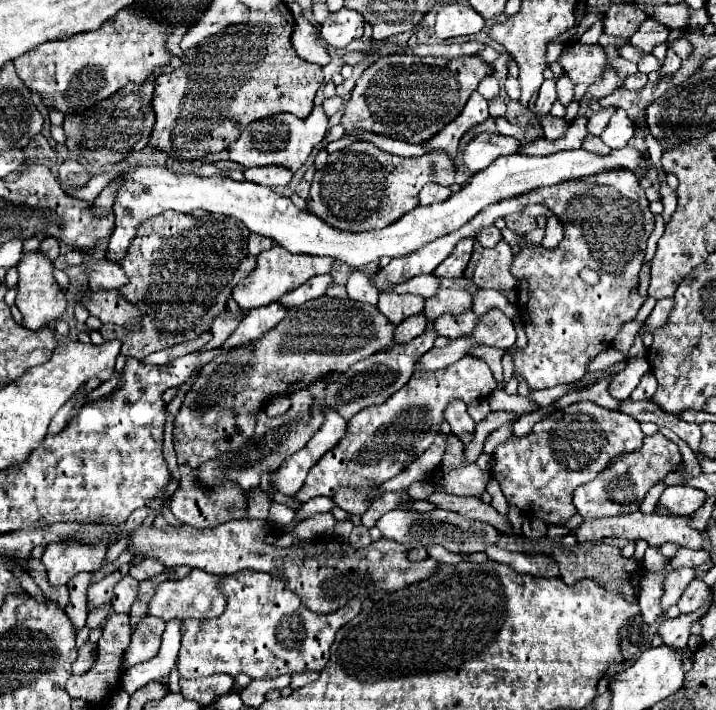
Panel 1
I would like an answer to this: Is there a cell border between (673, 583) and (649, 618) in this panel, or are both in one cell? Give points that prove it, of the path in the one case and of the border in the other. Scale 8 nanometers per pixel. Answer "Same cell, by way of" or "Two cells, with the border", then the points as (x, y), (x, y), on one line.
Two cells, with the border (664, 612), (661, 608), (661, 600), (663, 595), (663, 580), (665, 574)

